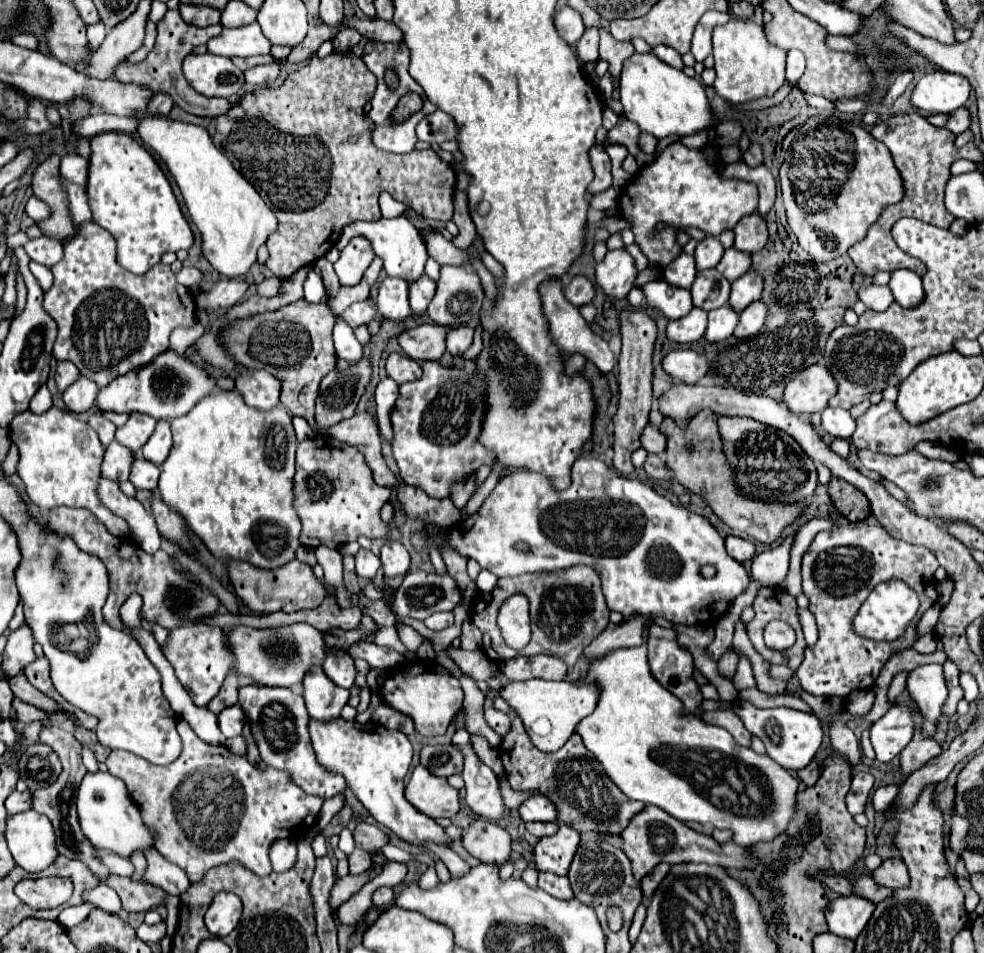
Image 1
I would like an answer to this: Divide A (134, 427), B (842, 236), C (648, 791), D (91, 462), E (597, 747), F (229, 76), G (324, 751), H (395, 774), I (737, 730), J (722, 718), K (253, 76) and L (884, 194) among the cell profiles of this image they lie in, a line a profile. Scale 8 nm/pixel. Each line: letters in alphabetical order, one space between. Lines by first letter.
A
B L
C E
D
F
G H
I J
K

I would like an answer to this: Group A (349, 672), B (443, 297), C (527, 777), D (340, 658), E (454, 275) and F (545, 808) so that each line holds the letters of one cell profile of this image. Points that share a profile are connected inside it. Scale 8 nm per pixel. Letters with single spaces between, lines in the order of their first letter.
A D
B E
C
F

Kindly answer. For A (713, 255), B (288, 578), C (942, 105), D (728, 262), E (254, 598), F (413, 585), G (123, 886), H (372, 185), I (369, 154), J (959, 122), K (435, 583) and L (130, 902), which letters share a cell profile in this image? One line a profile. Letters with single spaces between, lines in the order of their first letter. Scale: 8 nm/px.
A
B E
C
D
F K
G L
H I
J

